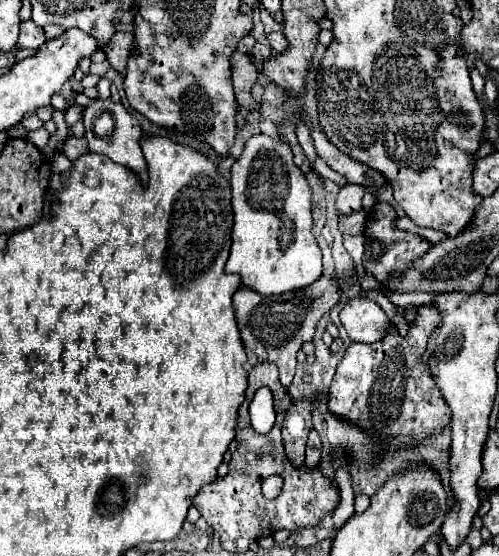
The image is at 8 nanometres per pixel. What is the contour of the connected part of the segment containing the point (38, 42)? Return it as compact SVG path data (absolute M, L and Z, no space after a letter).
M32 20L20 22L20 38L18 38L18 48L40 48L46 42L44 30L36 26Z

